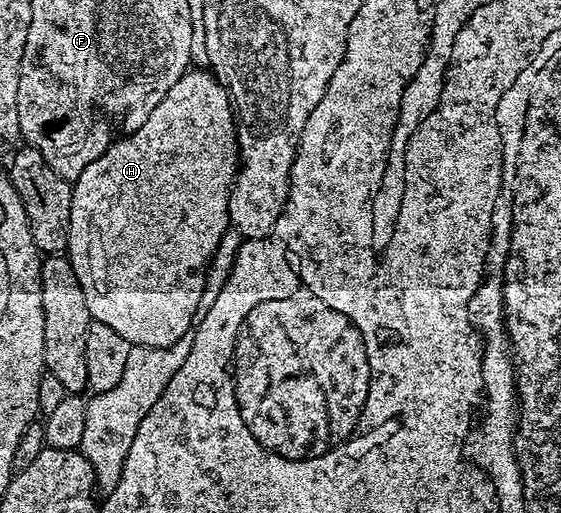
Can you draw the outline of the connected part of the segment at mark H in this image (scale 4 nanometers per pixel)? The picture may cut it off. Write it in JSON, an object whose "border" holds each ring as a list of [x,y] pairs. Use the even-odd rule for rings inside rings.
{"border":[[[188,69],[168,89],[164,101],[148,113],[148,121],[140,125],[130,135],[115,139],[108,150],[92,165],[88,165],[73,180],[70,193],[70,223],[66,227],[65,254],[72,265],[72,273],[76,273],[76,281],[84,295],[84,305],[88,309],[91,320],[108,325],[108,329],[116,329],[120,337],[124,337],[135,347],[173,347],[181,344],[191,334],[196,323],[198,297],[202,293],[202,283],[198,280],[198,270],[209,261],[222,239],[222,234],[228,231],[228,197],[230,184],[236,174],[236,140],[234,138],[234,121],[230,110],[230,99],[226,91],[219,86],[217,79],[209,70],[194,71]]]}

